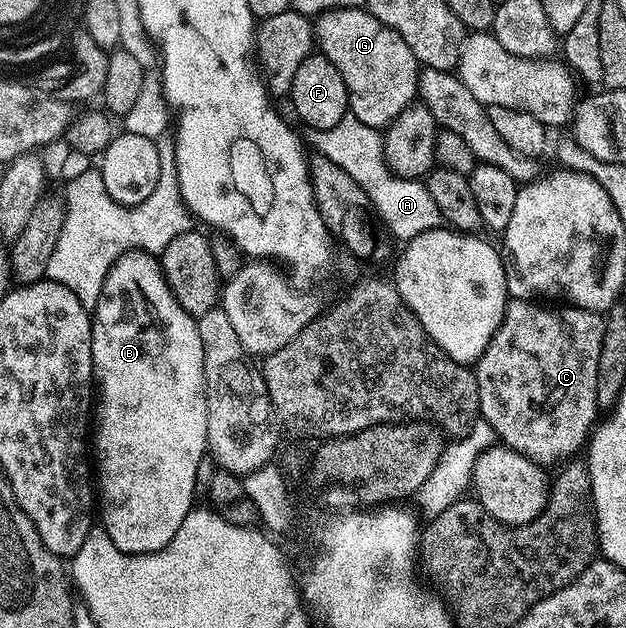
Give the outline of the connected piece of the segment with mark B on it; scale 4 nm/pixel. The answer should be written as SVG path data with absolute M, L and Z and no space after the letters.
M134 251L125 253L114 263L107 279L103 283L103 291L99 295L99 303L93 317L93 338L91 339L91 355L93 356L93 379L95 393L99 400L95 405L95 428L91 433L91 445L97 448L97 465L95 461L95 477L99 482L99 525L105 534L124 553L151 553L167 547L175 533L182 526L189 511L194 508L193 497L197 493L195 475L199 471L199 463L207 456L207 399L205 398L205 380L203 379L203 343L199 339L197 318L192 317L175 299L171 287L161 274L161 262L154 254Z

